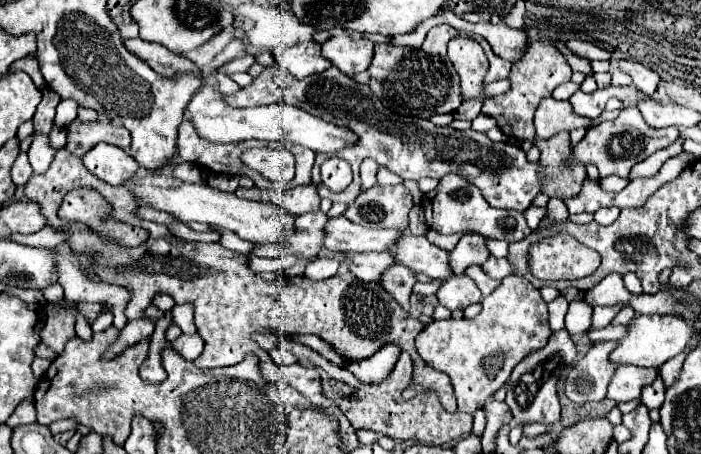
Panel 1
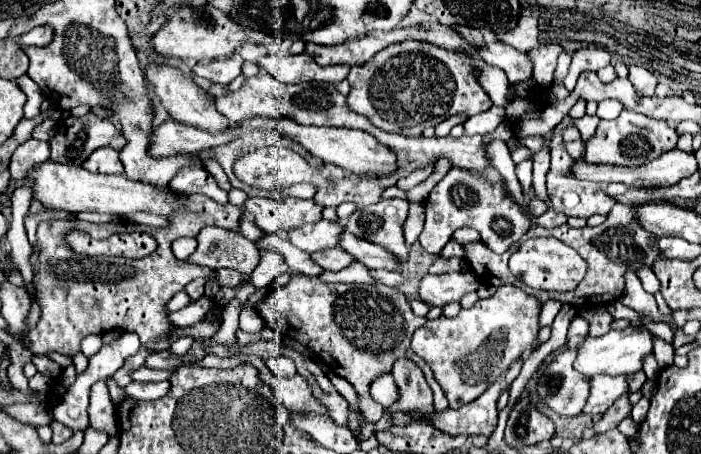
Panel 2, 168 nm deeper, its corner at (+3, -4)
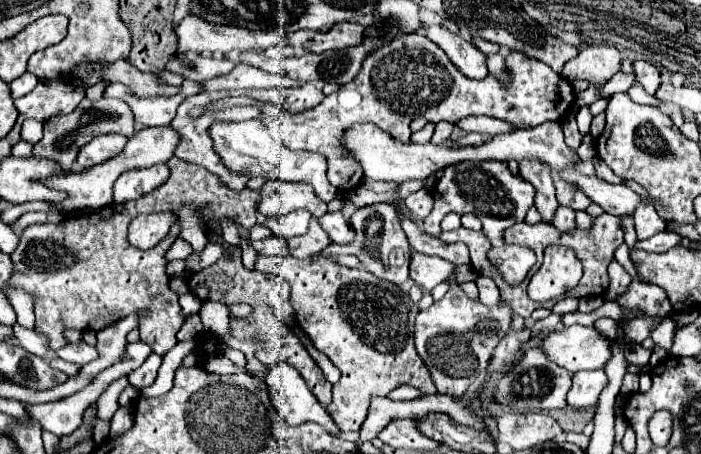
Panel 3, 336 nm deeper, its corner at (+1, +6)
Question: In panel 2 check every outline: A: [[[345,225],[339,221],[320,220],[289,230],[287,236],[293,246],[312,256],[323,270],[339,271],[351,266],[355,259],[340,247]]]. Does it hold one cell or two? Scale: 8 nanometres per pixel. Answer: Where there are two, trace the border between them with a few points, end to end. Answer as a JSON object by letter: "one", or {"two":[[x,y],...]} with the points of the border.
{"A":{"two":[[339,247],[322,249],[311,255]]}}

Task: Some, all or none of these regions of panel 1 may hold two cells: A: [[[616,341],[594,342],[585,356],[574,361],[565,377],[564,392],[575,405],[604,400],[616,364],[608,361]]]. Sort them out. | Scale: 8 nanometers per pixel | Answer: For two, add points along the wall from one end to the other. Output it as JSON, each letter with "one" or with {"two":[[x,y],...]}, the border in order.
{"A":"one"}

